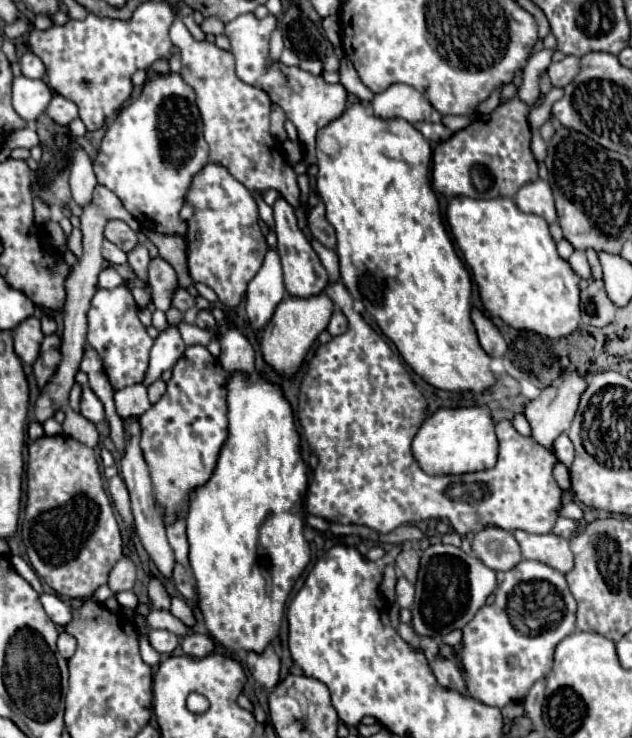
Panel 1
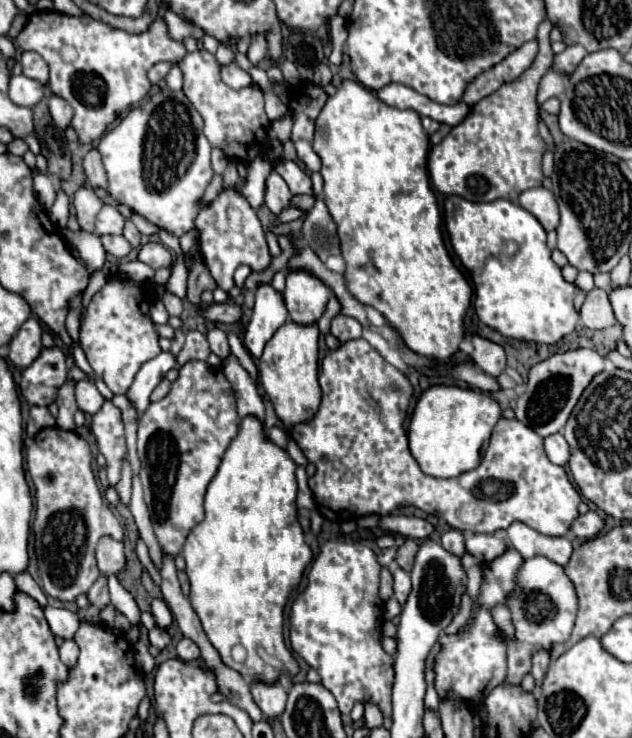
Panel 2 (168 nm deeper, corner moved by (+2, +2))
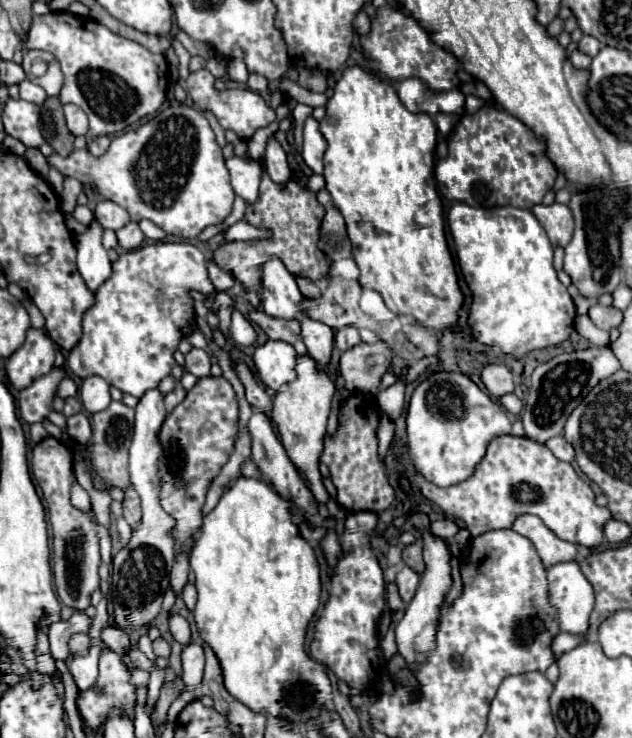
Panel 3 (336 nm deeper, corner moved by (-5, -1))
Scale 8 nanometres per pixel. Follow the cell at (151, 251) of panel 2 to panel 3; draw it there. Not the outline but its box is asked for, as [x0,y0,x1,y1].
[68,243,214,397]

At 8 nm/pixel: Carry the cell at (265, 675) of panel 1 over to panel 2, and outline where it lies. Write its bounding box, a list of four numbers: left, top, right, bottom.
[251,682,287,722]

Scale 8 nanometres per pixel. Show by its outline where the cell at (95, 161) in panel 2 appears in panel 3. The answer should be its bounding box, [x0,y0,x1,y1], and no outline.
[88,137,110,157]

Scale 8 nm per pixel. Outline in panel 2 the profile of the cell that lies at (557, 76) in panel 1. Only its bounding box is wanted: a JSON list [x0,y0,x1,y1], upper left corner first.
[553,46,587,76]

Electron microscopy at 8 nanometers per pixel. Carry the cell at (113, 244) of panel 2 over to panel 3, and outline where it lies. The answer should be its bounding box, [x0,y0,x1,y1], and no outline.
[116,221,144,251]

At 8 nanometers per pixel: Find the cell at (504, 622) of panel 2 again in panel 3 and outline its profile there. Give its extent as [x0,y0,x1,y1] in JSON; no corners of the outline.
[552,633,580,659]

